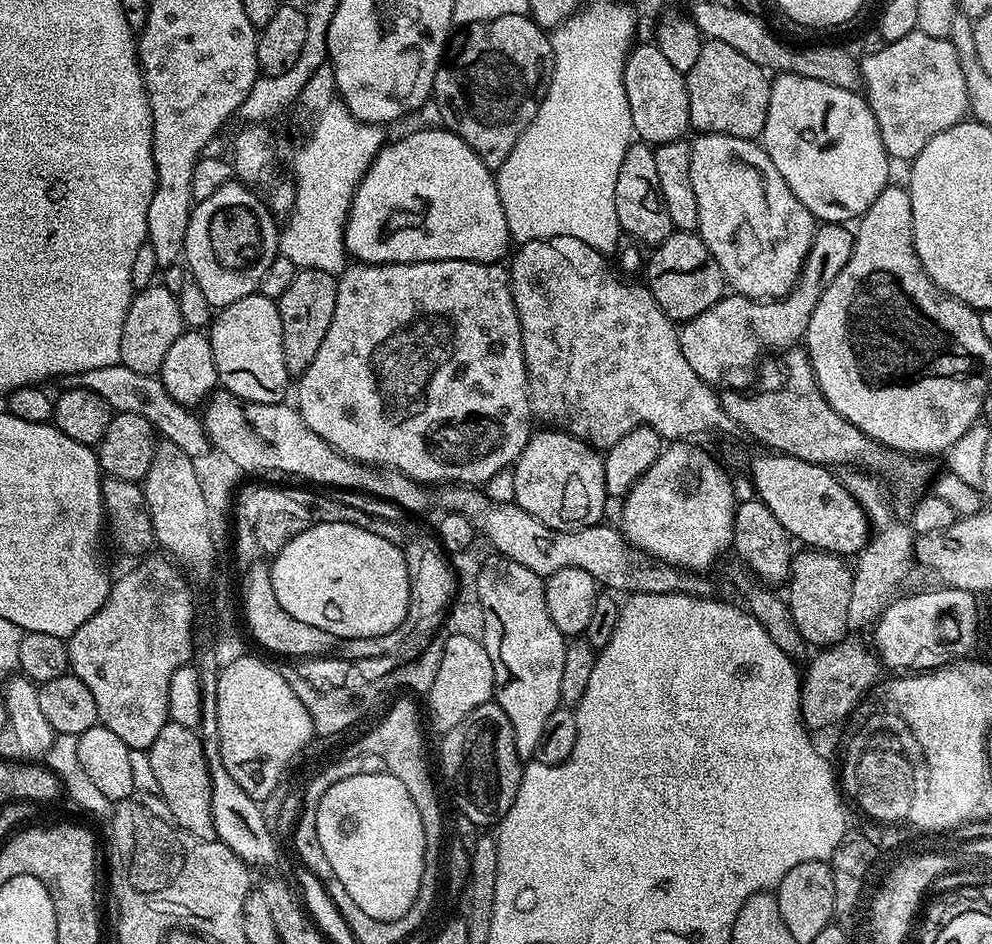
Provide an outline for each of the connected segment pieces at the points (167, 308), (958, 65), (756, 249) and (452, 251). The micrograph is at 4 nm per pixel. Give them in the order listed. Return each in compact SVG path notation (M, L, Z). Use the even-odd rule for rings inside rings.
M160 282L141 288L133 295L130 310L126 310L126 322L122 322L120 363L130 366L130 370L135 370L137 374L155 376L159 373L170 346L174 346L174 341L186 331L184 312L176 299L177 293Z
M914 31L906 34L906 38L887 41L887 44L878 54L870 54L860 60L860 78L862 81L863 95L868 101L870 110L878 122L878 130L882 134L882 146L887 150L889 157L893 161L905 160L905 162L911 162L915 160L916 155L922 150L922 146L926 146L926 142L930 142L930 138L934 138L942 130L946 130L950 126L960 123L970 112L967 82L962 74L962 62L958 60L958 53L948 38L930 38L930 34L922 34L921 32Z
M713 132L695 138L691 141L690 183L694 186L694 198L698 198L698 234L718 262L727 287L751 300L787 296L796 286L816 237L816 217L794 198L794 190L786 186L786 178L778 174L778 166L770 162L763 143Z
M424 126L421 132L412 132L401 140L385 143L380 153L372 160L372 165L364 172L356 192L352 196L352 205L348 211L348 221L344 223L344 250L353 261L362 264L413 264L431 260L473 260L479 264L494 264L503 261L509 255L510 237L506 226L506 214L502 210L502 198L498 198L498 186L493 169L488 168L462 138L449 132L443 126Z

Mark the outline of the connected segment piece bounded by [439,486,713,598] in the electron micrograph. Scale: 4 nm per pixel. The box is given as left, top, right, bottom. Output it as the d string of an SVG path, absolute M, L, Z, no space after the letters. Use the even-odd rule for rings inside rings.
M444 486L439 489L441 509L457 512L470 518L476 525L479 535L484 536L497 548L499 555L506 560L513 560L534 574L550 577L558 570L577 568L586 570L596 579L597 585L606 587L613 593L635 594L670 594L681 592L687 596L711 597L712 584L707 575L687 572L685 568L675 568L651 556L637 552L629 544L619 527L601 522L586 526L584 529L558 530L546 526L538 518L522 509L515 502L492 503L485 493L476 486Z

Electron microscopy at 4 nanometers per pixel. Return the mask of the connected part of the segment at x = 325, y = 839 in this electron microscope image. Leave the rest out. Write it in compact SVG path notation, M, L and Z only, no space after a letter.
M385 770L354 774L350 778L342 778L342 782L334 782L318 806L316 829L318 842L322 842L322 854L330 861L338 882L346 886L346 894L354 898L358 910L370 914L370 918L393 920L402 918L402 914L414 906L424 877L424 831L422 818L418 818L418 809L414 807L406 786L402 786L398 778Z

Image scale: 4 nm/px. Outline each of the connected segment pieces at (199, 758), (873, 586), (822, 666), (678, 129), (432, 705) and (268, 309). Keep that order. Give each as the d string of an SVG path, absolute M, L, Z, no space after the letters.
M169 722L158 730L158 738L154 738L146 751L158 781L158 794L170 806L170 814L174 814L178 826L199 840L215 840L214 818L210 812L210 774L199 735L193 729Z
M904 523L904 525L902 524L888 524L885 525L879 532L881 532L879 534L878 537L876 537L876 535L871 539L871 542L864 548L864 550L862 550L862 552L860 552L854 560L854 565L853 565L853 574L852 574L852 584L851 584L851 598L850 598L850 602L847 604L847 622L848 625L851 629L856 630L856 628L862 628L864 627L866 624L871 625L876 617L878 617L880 615L880 613L882 613L884 611L884 607L887 603L889 603L890 597L897 591L897 589L895 590L896 586L903 580L904 578L904 570L907 568L908 564L911 565L911 562L913 561L913 549L914 549L914 543L915 543L915 535L913 534L911 527L909 525L906 525Z
M846 638L840 644L817 651L816 657L813 655L807 661L808 669L803 669L800 682L800 718L805 729L832 728L839 720L848 720L852 716L852 704L864 700L876 687L872 678L880 658L867 643L859 644L852 639Z
M654 42L637 43L628 53L624 63L624 85L626 86L626 102L630 102L630 118L633 133L649 146L665 144L681 139L684 131L689 131L690 102L688 101L688 82L685 73L674 70L670 62L662 55L662 50Z
M449 635L447 639L446 650L443 651L443 659L439 665L438 674L435 676L433 686L426 694L426 700L428 700L427 719L428 716L432 719L433 726L437 728L437 733L440 734L449 732L454 726L458 726L458 722L462 722L462 718L466 718L466 714L470 714L470 710L489 703L496 691L494 666L490 662L490 654L486 654L483 643L474 637Z
M259 294L246 298L238 298L238 302L230 302L230 306L219 309L215 313L216 321L206 335L210 342L210 350L214 354L214 366L223 391L232 392L240 400L250 404L279 404L289 395L290 377L286 370L286 358L282 354L282 318L277 301Z

